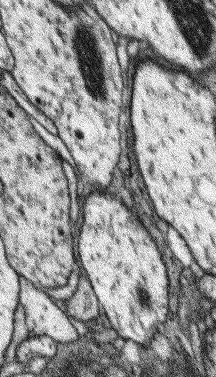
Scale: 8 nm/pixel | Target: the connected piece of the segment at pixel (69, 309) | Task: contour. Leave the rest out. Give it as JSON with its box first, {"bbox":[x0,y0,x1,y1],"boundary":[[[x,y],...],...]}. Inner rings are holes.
{"bbox":[64,277,101,322],"boundary":[[[79,277],[76,291],[64,302],[66,305],[66,314],[74,317],[76,320],[83,322],[101,317],[97,298],[93,293],[91,284],[84,277]]]}

